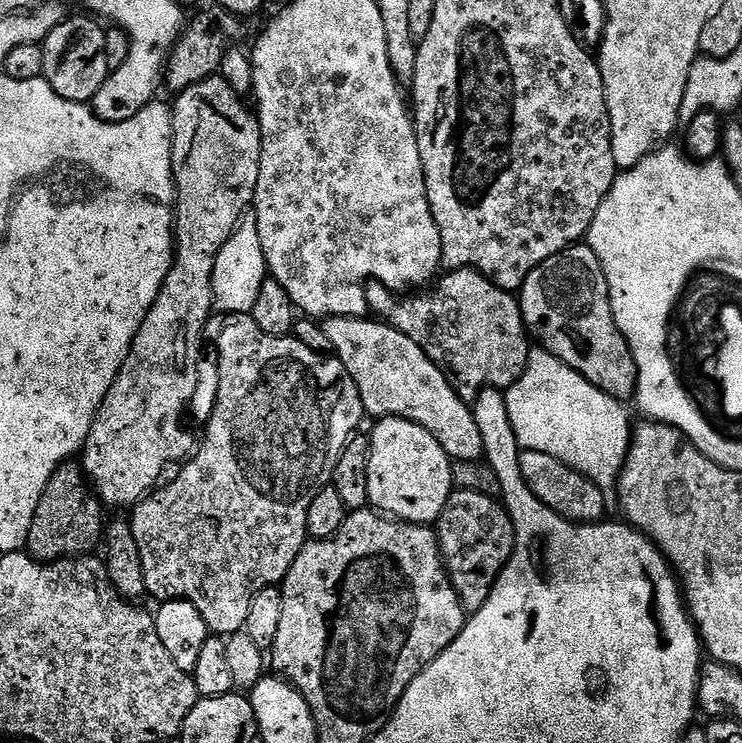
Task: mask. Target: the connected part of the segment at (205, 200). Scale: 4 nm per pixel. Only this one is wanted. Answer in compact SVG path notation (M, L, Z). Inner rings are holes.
M217 74L190 86L190 90L179 93L175 97L176 104L171 105L172 109L172 177L176 183L176 207L174 209L174 259L170 274L166 274L166 282L162 282L162 290L150 306L150 314L142 322L134 342L130 346L130 354L126 362L118 370L118 378L114 378L114 386L106 394L94 422L90 426L90 434L86 438L82 449L82 467L85 477L92 486L93 492L100 498L101 505L112 508L131 509L140 503L145 496L149 495L161 483L160 475L167 470L171 464L179 465L187 461L195 453L198 447L197 437L192 437L184 429L184 411L188 408L188 403L196 396L196 387L200 384L200 339L204 336L204 327L208 324L208 319L214 315L214 266L218 259L219 251L222 250L227 240L234 234L246 212L253 207L256 198L256 187L258 186L258 174L260 173L260 159L262 158L262 142L260 141L260 121L253 109L244 105L245 101L226 82L224 77Z

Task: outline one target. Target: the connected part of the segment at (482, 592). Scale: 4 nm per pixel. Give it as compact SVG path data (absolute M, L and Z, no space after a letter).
M467 490L453 491L446 502L438 521L438 535L440 538L440 555L444 557L444 566L448 569L448 577L462 602L465 613L477 612L490 598L490 590L496 585L500 572L508 564L512 551L516 545L514 526L508 517L508 511L497 497L487 496L481 492Z

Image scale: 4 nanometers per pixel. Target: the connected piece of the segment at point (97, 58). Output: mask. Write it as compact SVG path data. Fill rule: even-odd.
M69 15L45 38L42 45L44 50L43 79L48 80L52 89L58 94L62 94L62 98L66 98L70 102L88 104L96 97L98 90L102 90L102 86L108 81L110 75L106 62L106 28L99 19L93 18L91 15L80 15L84 16Z

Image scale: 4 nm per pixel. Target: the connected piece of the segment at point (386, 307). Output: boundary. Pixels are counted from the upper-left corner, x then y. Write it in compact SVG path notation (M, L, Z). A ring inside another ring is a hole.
M475 268L445 271L427 290L403 298L391 292L385 284L373 283L370 288L370 308L391 328L397 328L402 334L414 338L414 342L418 342L424 353L443 370L453 390L466 401L475 401L483 388L511 388L514 382L518 382L518 378L522 378L528 365L530 337L522 318L519 299L513 293L499 288L493 280L486 278Z

